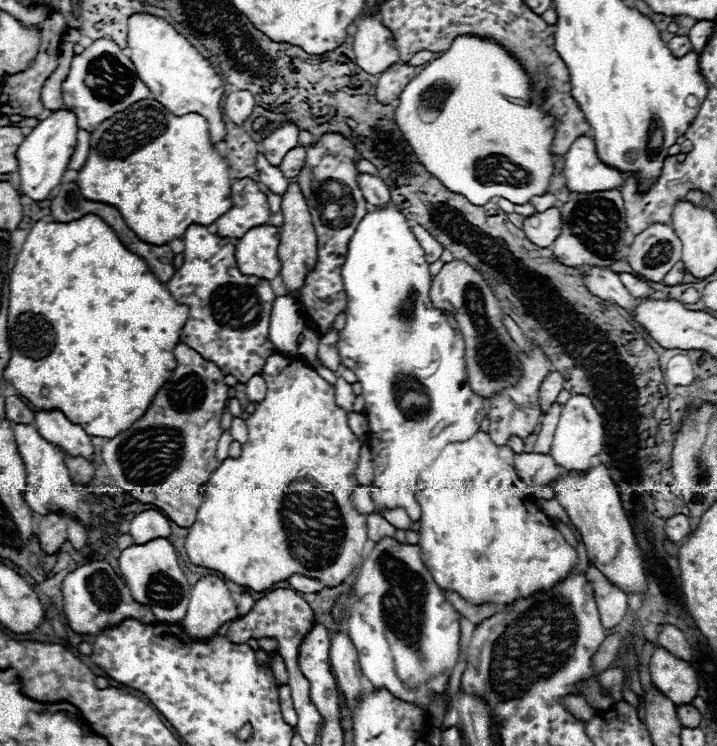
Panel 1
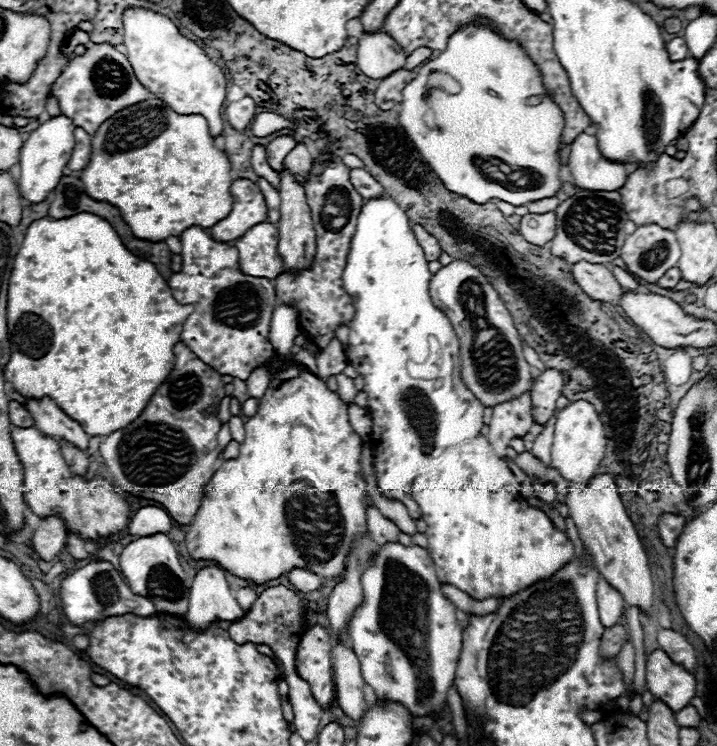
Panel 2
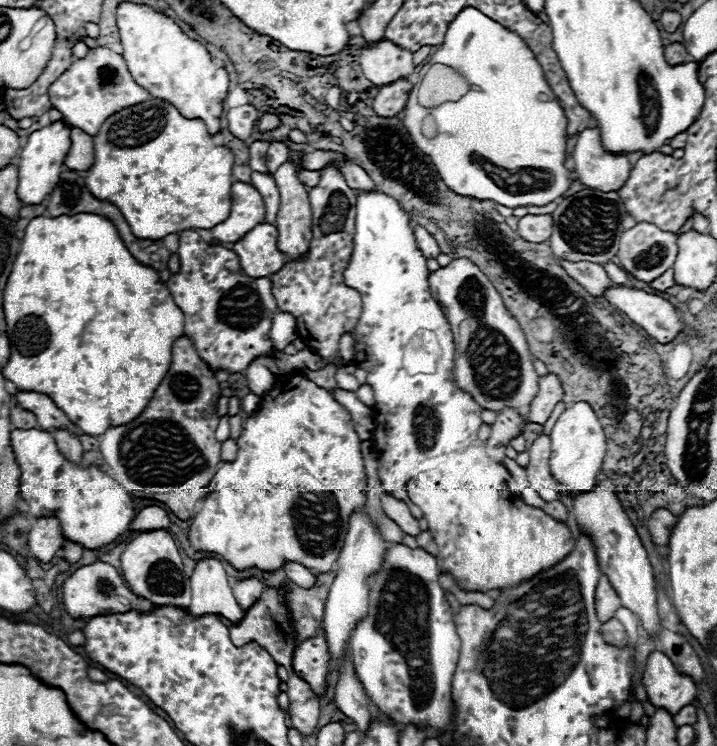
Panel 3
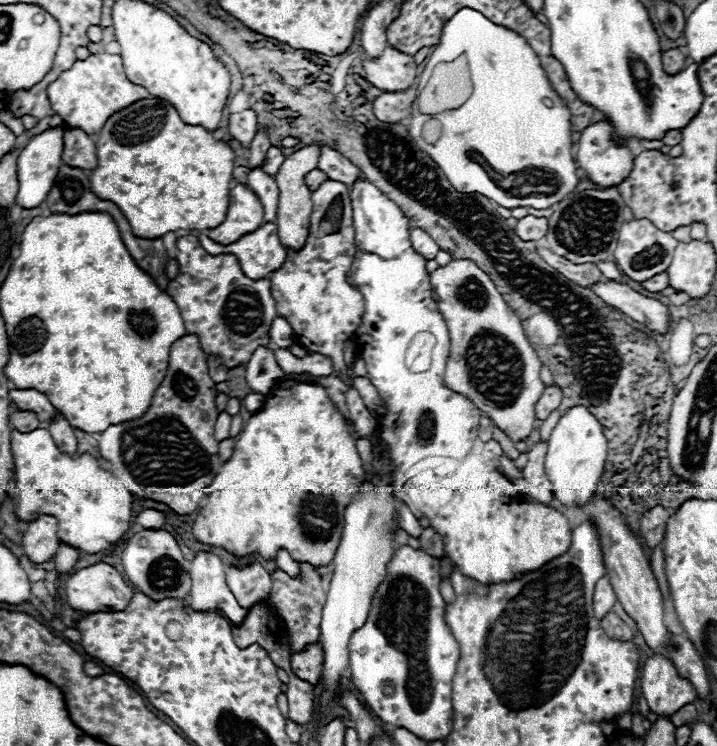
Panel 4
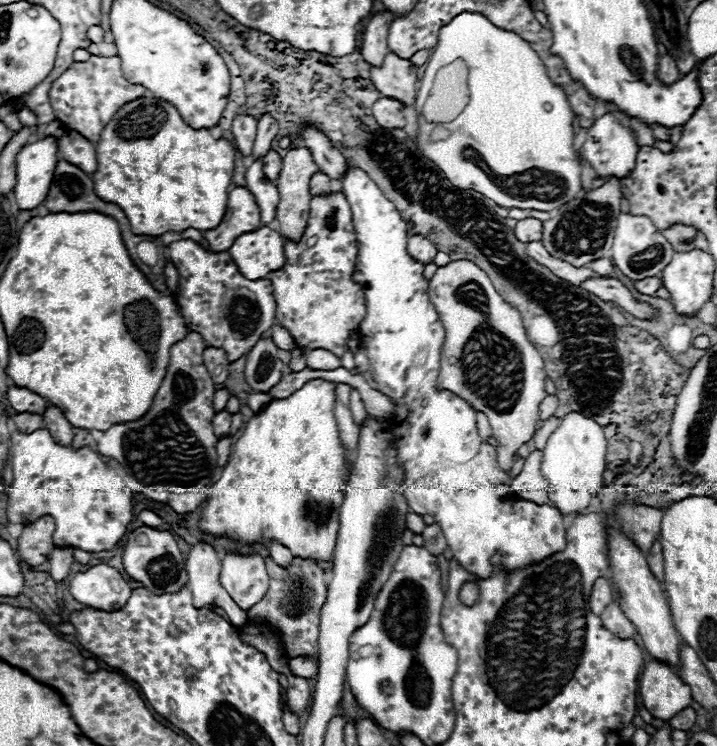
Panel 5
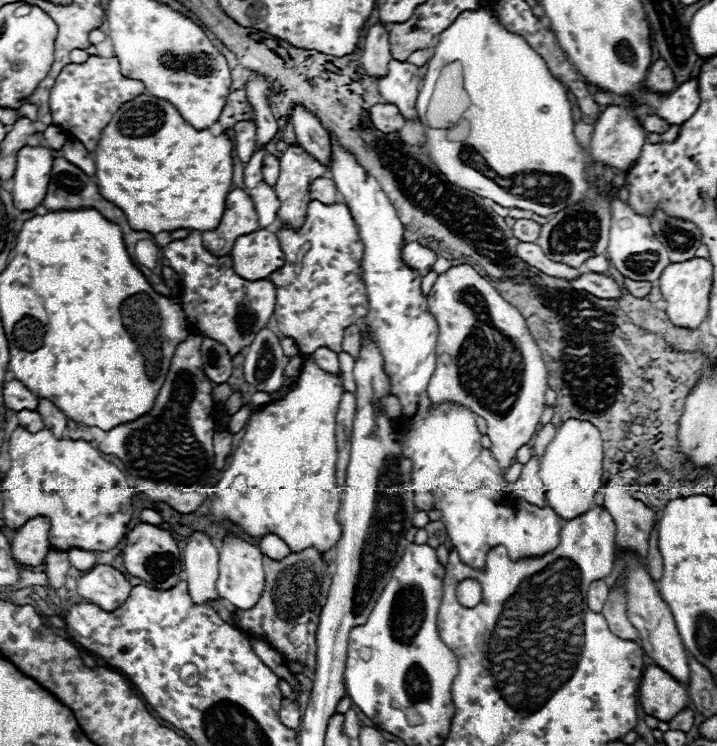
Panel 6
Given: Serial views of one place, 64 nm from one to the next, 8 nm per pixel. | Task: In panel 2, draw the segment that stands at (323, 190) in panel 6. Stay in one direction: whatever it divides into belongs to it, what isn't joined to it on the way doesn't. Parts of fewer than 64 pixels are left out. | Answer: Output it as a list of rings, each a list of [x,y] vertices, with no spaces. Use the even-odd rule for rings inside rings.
[[[296,144],[290,152],[288,158],[284,158],[284,170],[288,170],[296,180],[304,180],[310,170],[312,156],[304,144]]]

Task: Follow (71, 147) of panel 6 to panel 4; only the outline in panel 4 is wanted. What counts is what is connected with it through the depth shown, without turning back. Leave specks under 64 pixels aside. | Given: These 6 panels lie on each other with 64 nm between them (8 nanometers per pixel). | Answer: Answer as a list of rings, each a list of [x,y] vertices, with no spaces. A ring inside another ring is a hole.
[[[70,128],[64,134],[62,162],[72,166],[72,168],[80,168],[80,170],[96,168],[94,140],[88,134],[84,134],[80,128]]]

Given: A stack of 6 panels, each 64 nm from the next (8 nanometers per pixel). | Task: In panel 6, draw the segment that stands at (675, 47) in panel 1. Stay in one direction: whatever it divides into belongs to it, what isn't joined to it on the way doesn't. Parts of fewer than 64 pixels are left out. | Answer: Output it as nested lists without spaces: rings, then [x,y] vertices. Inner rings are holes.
[[[658,58],[648,72],[646,88],[656,90],[656,92],[670,92],[674,86],[676,86],[676,78],[674,78],[670,66],[662,58]]]

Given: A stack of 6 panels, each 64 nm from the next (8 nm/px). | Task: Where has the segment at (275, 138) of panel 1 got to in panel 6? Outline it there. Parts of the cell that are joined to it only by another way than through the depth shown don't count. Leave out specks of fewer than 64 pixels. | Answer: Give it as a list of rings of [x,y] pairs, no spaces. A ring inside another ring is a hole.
[[[266,154],[266,156],[264,156],[262,174],[264,174],[264,180],[266,180],[270,186],[276,184],[278,174],[280,174],[280,160],[278,160],[274,154]]]

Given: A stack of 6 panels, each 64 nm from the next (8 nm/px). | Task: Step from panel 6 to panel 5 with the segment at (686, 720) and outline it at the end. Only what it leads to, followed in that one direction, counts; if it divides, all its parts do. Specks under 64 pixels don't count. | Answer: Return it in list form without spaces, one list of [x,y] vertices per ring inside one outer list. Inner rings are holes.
[[[688,706],[688,708],[680,710],[676,716],[672,716],[668,720],[668,724],[676,730],[690,730],[694,726],[694,720],[696,720],[696,710],[692,706]]]

